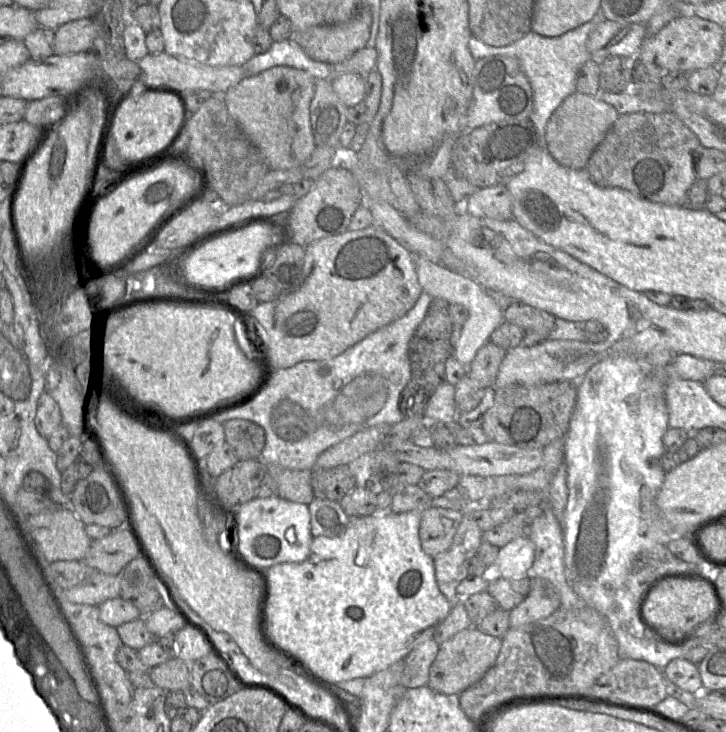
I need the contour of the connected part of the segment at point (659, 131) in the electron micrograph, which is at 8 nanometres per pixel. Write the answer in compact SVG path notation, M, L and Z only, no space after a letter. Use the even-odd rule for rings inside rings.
M671 111L662 113L628 113L620 115L615 123L611 126L611 128L607 131L602 141L592 152L585 167L585 170L590 175L592 181L599 186L621 188L629 191L636 197L647 202L679 206L683 205L683 201L688 189L692 186L696 179L698 179L695 172L695 163L698 153L701 151L702 148L704 147L701 145L698 137Z

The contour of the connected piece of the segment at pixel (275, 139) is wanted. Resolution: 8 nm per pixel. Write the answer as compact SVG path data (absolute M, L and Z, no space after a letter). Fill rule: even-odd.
M275 66L243 78L225 93L229 114L261 152L269 170L296 168L311 158L316 148L310 120L315 81L303 70Z

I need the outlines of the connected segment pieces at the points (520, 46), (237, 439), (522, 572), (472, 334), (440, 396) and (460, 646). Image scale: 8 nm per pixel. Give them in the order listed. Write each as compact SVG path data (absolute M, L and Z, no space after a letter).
M597 13L589 22L559 37L545 37L530 31L520 40L504 47L487 45L473 36L469 39L468 48L475 60L492 55L503 55L515 58L520 63L533 92L533 108L529 119L535 126L537 144L541 148L547 149L545 130L551 114L566 97L577 92L577 73L587 61L591 60L587 47L589 36L597 25L604 21L604 17Z
M233 419L223 423L225 440L235 450L239 460L261 458L266 443L262 427L244 419Z
M527 536L518 537L499 548L491 574L505 579L529 577L534 559L534 542Z
M415 258L415 268L422 290L433 299L443 299L449 304L461 304L468 309L469 318L462 326L461 336L453 352L453 356L468 367L477 351L489 341L492 332L505 322L504 311L481 285L468 277L424 258Z
M448 382L439 385L430 397L423 415L427 426L456 421L455 387Z
M476 627L466 628L442 643L429 672L427 686L444 695L460 695L482 679L495 664L502 646L502 637L480 632Z

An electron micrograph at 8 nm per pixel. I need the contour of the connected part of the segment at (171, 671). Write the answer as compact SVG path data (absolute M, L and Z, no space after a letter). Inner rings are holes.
M171 658L151 668L149 674L154 685L165 691L183 691L191 684L190 663L180 658Z

